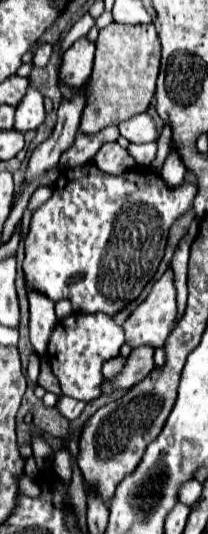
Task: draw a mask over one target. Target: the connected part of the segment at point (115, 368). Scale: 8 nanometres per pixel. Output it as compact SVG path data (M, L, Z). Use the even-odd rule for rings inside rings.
M122 356L114 358L112 362L106 362L106 364L104 364L104 370L102 370L102 372L104 372L104 378L106 378L106 380L112 380L114 376L118 376L118 374L122 372L124 364L126 364L126 360L124 360Z

